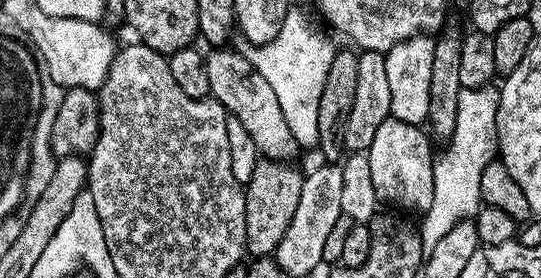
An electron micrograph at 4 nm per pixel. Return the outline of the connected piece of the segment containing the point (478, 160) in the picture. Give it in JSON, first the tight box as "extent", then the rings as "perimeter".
{"extent":[418,87,500,257],"perimeter":[[[496,87],[461,89],[458,95],[458,123],[454,123],[454,135],[446,143],[445,149],[448,150],[441,157],[439,154],[434,164],[434,201],[418,225],[426,257],[434,251],[435,244],[446,235],[446,231],[450,231],[450,227],[475,218],[481,208],[482,171],[486,171],[498,153],[496,120],[499,102],[500,90]]]}

